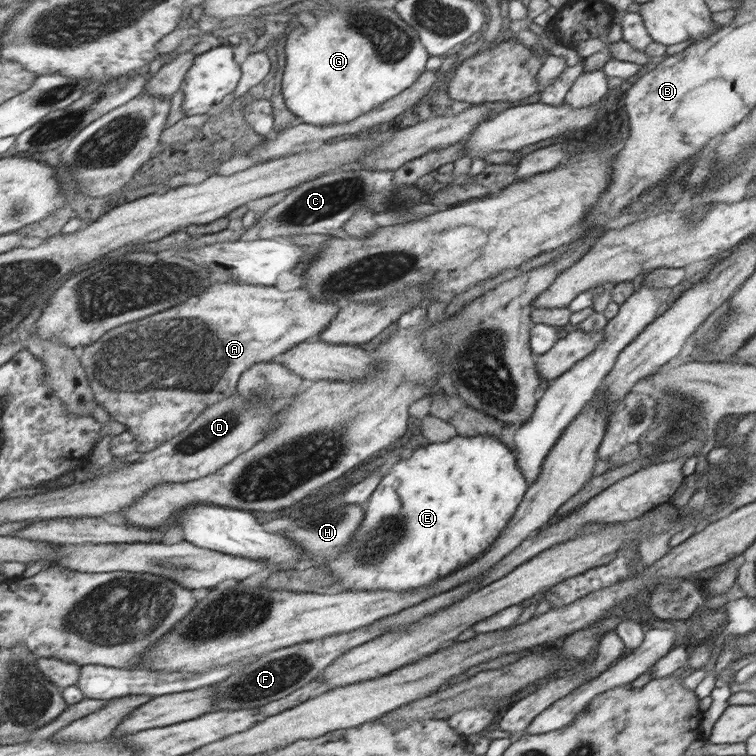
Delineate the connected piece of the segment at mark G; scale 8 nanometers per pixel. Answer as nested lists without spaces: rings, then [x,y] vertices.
[[[394,8],[357,10],[353,18],[357,22],[357,30],[363,36],[357,32],[349,32],[341,26],[329,26],[329,22],[323,16],[315,18],[315,24],[311,27],[298,25],[285,38],[281,94],[285,106],[301,120],[301,123],[327,126],[353,121],[354,118],[361,117],[390,98],[398,96],[402,90],[409,89],[422,73],[428,71],[427,58],[431,58],[431,55],[427,54],[426,46],[422,45],[418,31],[403,20]]]

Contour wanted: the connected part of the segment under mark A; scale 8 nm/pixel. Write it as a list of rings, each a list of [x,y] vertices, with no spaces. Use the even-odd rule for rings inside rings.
[[[217,281],[199,291],[195,296],[181,301],[173,309],[164,310],[162,313],[144,318],[142,321],[127,323],[106,332],[98,342],[84,348],[84,353],[80,360],[83,367],[87,369],[86,374],[91,388],[95,391],[98,405],[103,406],[115,421],[125,424],[138,438],[140,442],[139,452],[147,453],[159,448],[164,442],[175,438],[176,434],[184,431],[211,404],[215,405],[215,402],[219,402],[234,393],[237,388],[238,378],[250,369],[252,365],[271,361],[275,356],[283,355],[287,350],[294,349],[299,343],[319,336],[329,326],[329,322],[335,318],[338,309],[339,306],[335,302],[318,302],[317,298],[311,298],[310,291],[304,287],[283,292],[270,284],[267,286],[255,286]]]

